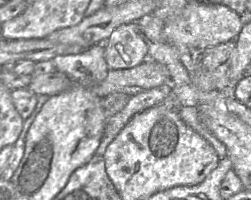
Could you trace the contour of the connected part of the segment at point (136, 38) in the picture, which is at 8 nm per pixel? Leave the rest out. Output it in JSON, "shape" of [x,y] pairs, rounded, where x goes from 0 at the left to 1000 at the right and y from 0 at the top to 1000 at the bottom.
{"shape":[[[542,110],[482,125],[410,225],[438,350],[534,340],[590,280],[590,215]]]}

